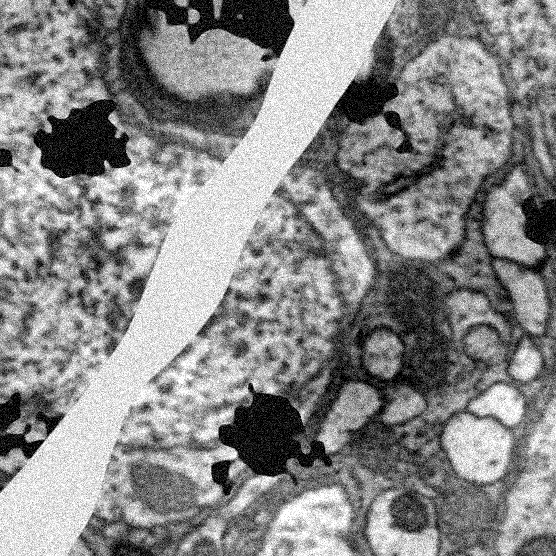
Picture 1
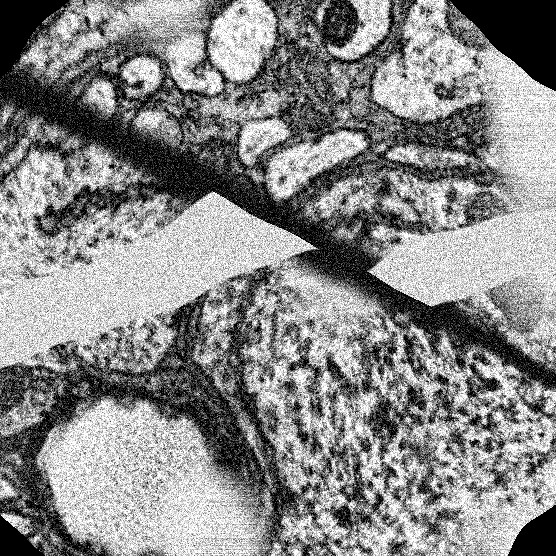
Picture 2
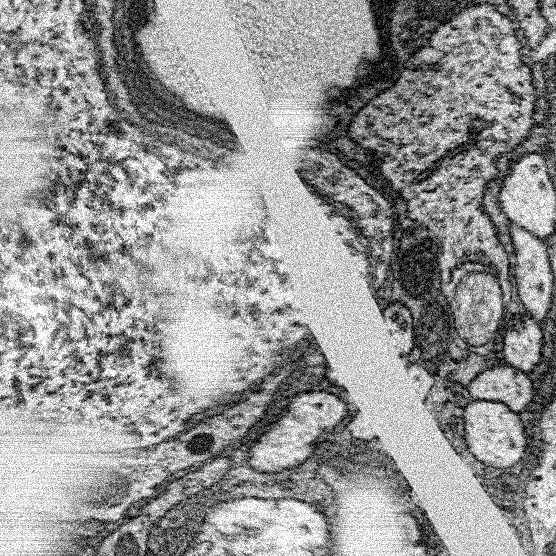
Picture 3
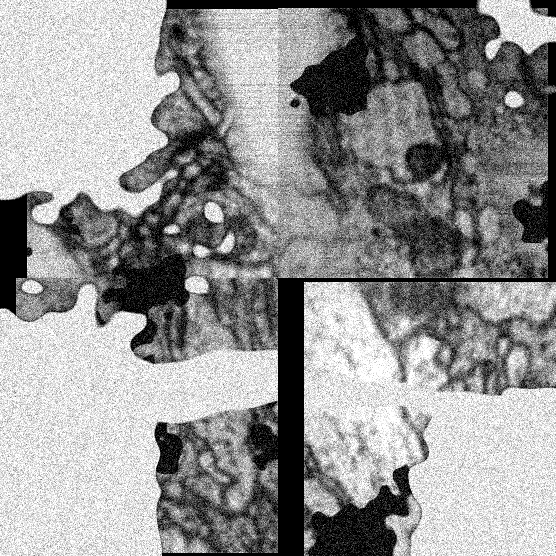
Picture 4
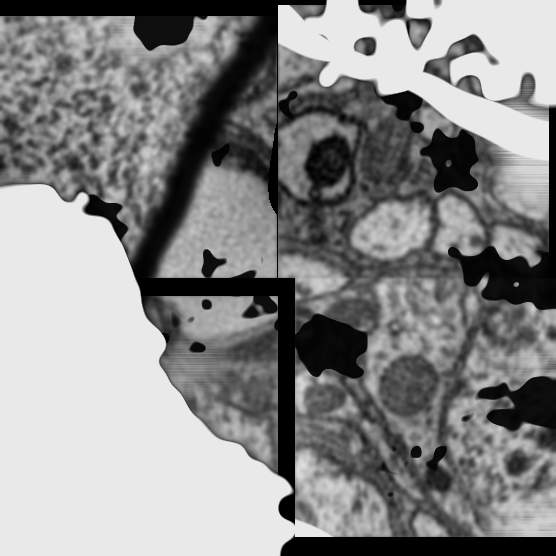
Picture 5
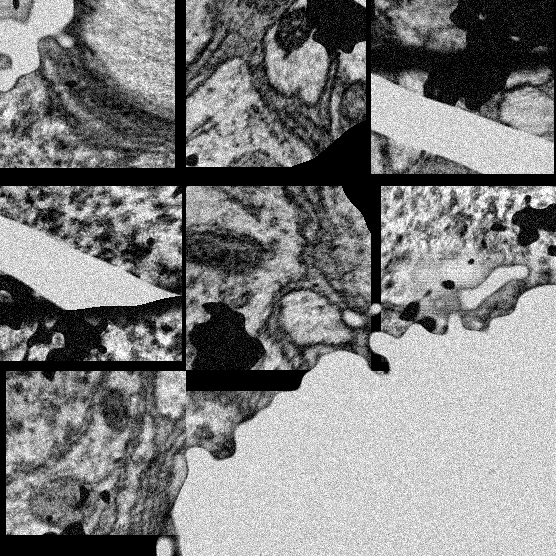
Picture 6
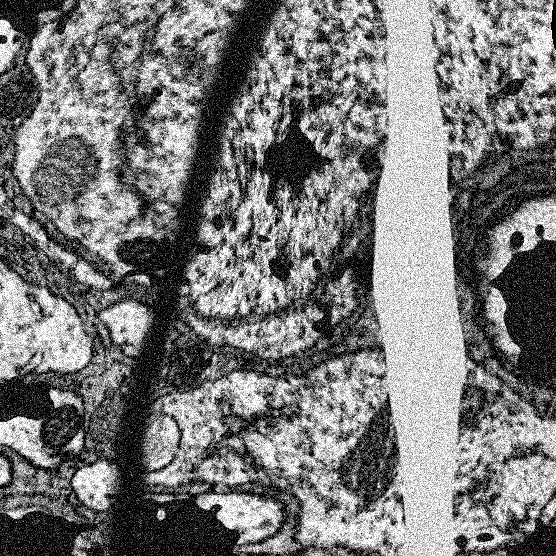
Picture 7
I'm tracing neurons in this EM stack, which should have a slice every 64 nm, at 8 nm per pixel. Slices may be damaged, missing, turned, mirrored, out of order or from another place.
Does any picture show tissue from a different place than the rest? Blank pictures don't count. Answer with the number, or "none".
4

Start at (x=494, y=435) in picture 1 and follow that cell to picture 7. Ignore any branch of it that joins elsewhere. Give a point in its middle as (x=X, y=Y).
(x=97, y=484)

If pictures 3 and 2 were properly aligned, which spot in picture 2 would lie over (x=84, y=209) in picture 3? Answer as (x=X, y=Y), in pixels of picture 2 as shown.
(x=362, y=474)

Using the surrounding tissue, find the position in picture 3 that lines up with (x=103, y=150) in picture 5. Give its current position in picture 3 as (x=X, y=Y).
(x=127, y=228)

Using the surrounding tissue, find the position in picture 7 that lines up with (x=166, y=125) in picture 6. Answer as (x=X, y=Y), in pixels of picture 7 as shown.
(x=476, y=226)

